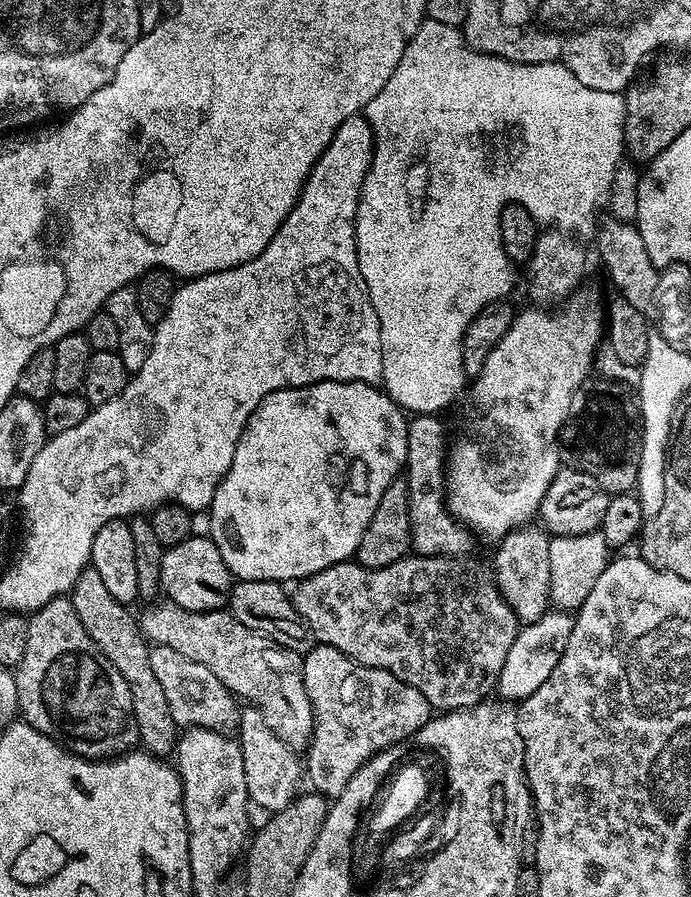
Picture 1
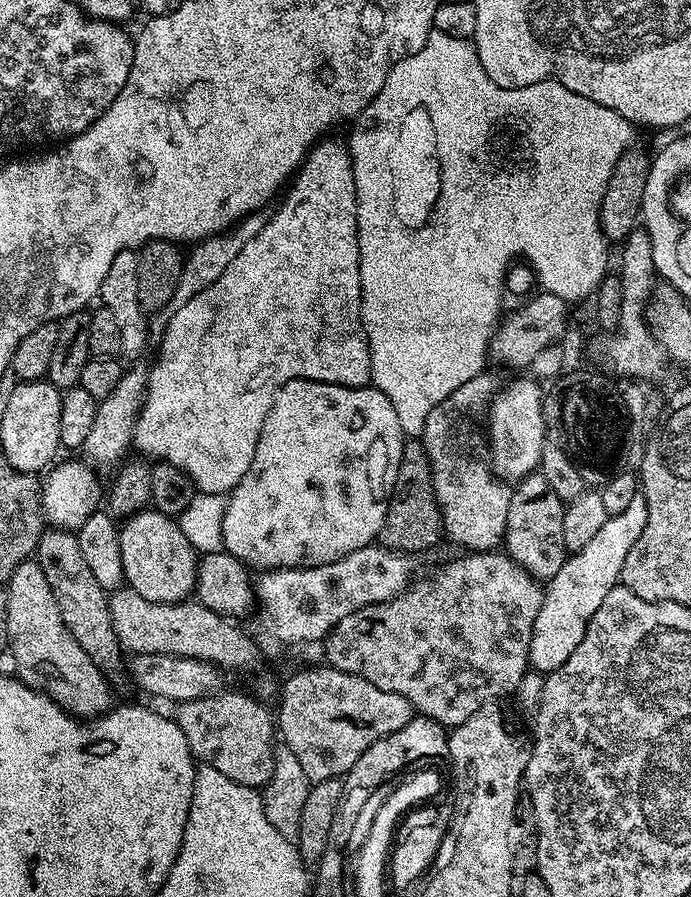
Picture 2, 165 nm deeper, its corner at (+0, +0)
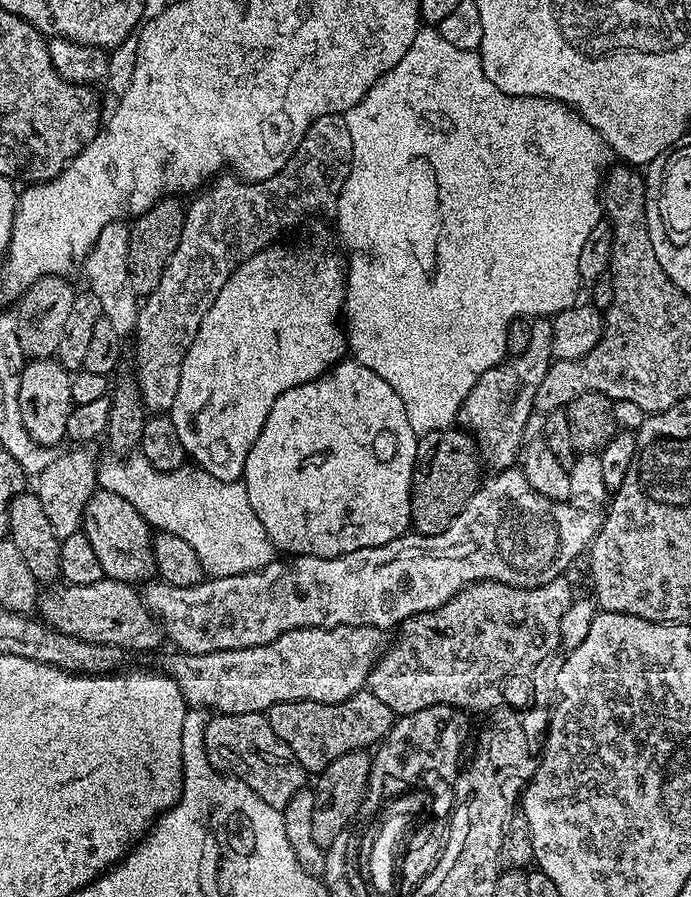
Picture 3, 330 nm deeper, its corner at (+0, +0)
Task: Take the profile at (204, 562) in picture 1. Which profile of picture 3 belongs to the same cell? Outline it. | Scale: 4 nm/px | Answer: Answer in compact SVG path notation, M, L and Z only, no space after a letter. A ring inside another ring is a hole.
M105 488L95 492L86 502L82 530L86 538L90 538L90 546L94 546L94 555L107 579L140 586L156 576L151 525L138 514L132 503L122 498L122 494L114 494Z

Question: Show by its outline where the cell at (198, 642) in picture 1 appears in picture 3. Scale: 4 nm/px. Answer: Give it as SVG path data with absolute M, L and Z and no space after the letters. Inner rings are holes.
M105 578L90 582L90 586L69 584L49 587L39 597L38 616L62 634L82 638L86 642L118 646L128 654L152 652L162 641L160 621L144 605L141 593L121 580Z

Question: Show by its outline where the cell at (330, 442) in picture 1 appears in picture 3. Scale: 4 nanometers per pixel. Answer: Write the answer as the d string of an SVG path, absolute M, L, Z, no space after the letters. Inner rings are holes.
M345 358L332 367L332 371L319 376L305 384L286 390L270 406L270 414L266 414L266 426L262 426L262 434L258 434L258 442L250 450L250 458L246 458L246 466L242 482L246 486L246 494L250 498L250 506L254 514L258 514L258 522L266 530L273 549L282 551L289 557L317 556L318 558L338 558L342 554L350 554L354 550L366 550L374 546L386 546L386 542L394 542L399 536L409 531L412 515L412 467L416 465L416 442L418 433L410 426L410 418L406 418L406 406L402 406L402 398L394 394L394 386L390 382L382 382L374 370L362 366L355 358Z

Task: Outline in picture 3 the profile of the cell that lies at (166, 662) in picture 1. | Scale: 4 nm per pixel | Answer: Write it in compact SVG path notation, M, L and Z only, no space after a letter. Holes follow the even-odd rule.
M263 712L230 714L229 716L213 715L204 725L204 749L212 768L218 772L235 776L237 780L250 786L250 790L254 790L254 794L258 794L262 802L275 808L283 810L290 802L290 798L294 798L294 794L298 794L298 790L305 787L304 767L298 762L298 758L294 758L290 746L286 746L286 742L282 742L278 734L274 734L274 726L270 726L268 717Z

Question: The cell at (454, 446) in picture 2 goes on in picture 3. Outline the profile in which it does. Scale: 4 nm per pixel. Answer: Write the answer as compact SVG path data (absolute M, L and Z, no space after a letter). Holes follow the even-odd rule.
M537 319L531 330L530 346L526 346L522 354L505 359L482 374L460 407L459 427L475 440L481 461L492 470L503 470L517 463L525 443L526 418L530 418L536 407L538 386L554 359L551 319Z

